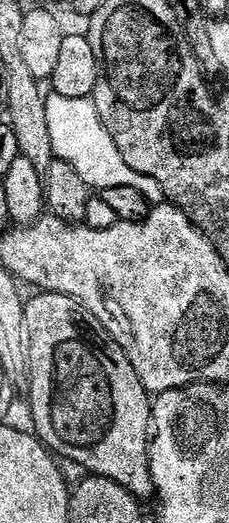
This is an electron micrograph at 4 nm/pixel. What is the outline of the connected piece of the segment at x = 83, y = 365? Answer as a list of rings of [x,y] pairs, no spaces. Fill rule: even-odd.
[[[54,291],[34,294],[34,299],[24,304],[25,309],[25,330],[27,332],[27,348],[29,357],[29,374],[27,384],[29,383],[29,411],[33,414],[33,423],[36,434],[42,443],[50,451],[56,453],[62,460],[70,459],[73,463],[78,463],[89,475],[102,475],[127,489],[138,501],[152,500],[155,492],[153,489],[153,478],[149,468],[149,441],[151,438],[151,424],[153,422],[153,404],[148,389],[139,381],[139,373],[135,373],[135,365],[123,353],[123,349],[114,339],[106,337],[101,332],[101,323],[95,316],[88,311],[79,301],[75,301],[66,295],[60,295]]]

